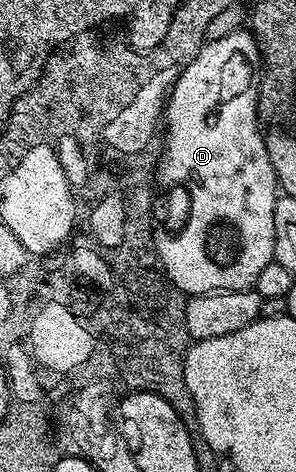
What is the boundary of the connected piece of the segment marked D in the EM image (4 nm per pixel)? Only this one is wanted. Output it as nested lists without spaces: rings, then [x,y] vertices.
[[[245,30],[245,32],[228,32],[223,36],[222,34],[216,36],[216,43],[212,47],[208,48],[207,52],[204,52],[203,55],[196,55],[196,64],[192,65],[192,68],[188,69],[188,72],[185,72],[185,76],[180,82],[180,86],[176,89],[176,95],[172,100],[171,108],[171,131],[169,132],[169,141],[168,141],[168,151],[164,156],[164,161],[160,164],[159,171],[164,173],[164,175],[169,176],[175,181],[182,182],[182,186],[189,192],[190,198],[190,208],[189,208],[189,217],[186,218],[185,224],[182,226],[180,231],[177,231],[175,234],[168,234],[162,238],[162,247],[160,249],[161,258],[159,263],[161,264],[162,270],[166,273],[169,278],[172,279],[172,285],[175,288],[180,289],[181,292],[187,294],[188,296],[197,296],[203,292],[221,292],[222,290],[234,290],[235,292],[241,292],[244,288],[251,288],[256,283],[258,274],[262,274],[262,269],[274,259],[276,255],[276,239],[274,238],[274,206],[278,199],[278,185],[276,183],[276,175],[274,174],[274,166],[270,162],[268,157],[268,151],[266,150],[266,142],[264,141],[265,133],[260,132],[260,126],[262,126],[262,119],[257,112],[257,87],[258,87],[258,68],[257,65],[261,63],[261,56],[259,46],[256,44],[256,39],[253,36],[251,31]]]

